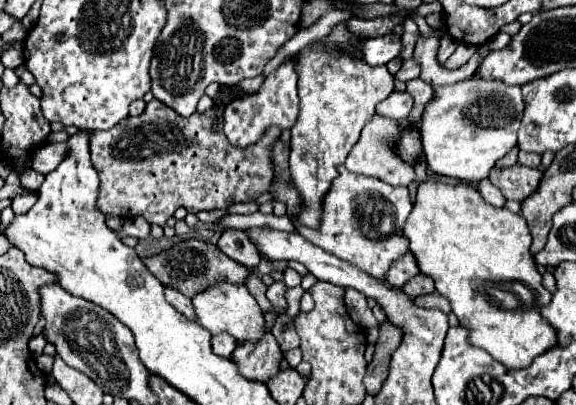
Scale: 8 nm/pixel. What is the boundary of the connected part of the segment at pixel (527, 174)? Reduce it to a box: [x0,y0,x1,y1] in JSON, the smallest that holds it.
[489,166,541,200]

